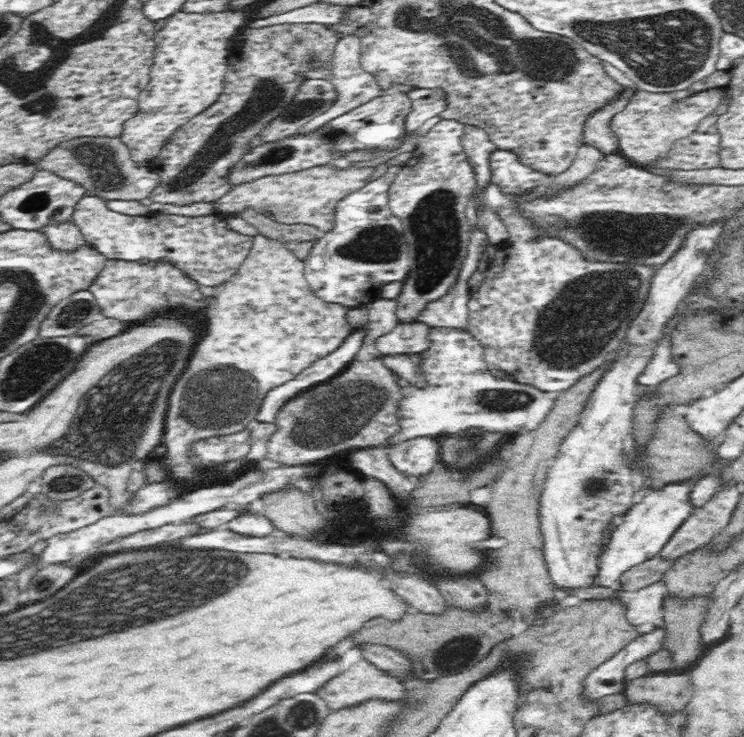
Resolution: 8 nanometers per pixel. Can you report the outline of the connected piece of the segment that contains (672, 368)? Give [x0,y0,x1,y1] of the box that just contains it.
[636,336,678,388]

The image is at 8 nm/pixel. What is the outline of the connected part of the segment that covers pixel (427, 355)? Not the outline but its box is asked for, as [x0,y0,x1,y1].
[386,328,556,448]

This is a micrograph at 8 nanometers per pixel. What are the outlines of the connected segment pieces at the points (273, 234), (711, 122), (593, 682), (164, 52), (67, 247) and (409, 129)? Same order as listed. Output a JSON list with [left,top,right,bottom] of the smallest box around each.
[[238,210,326,246],[660,102,728,170],[584,628,664,700],[120,12,248,166],[40,222,90,254],[404,90,446,138]]

